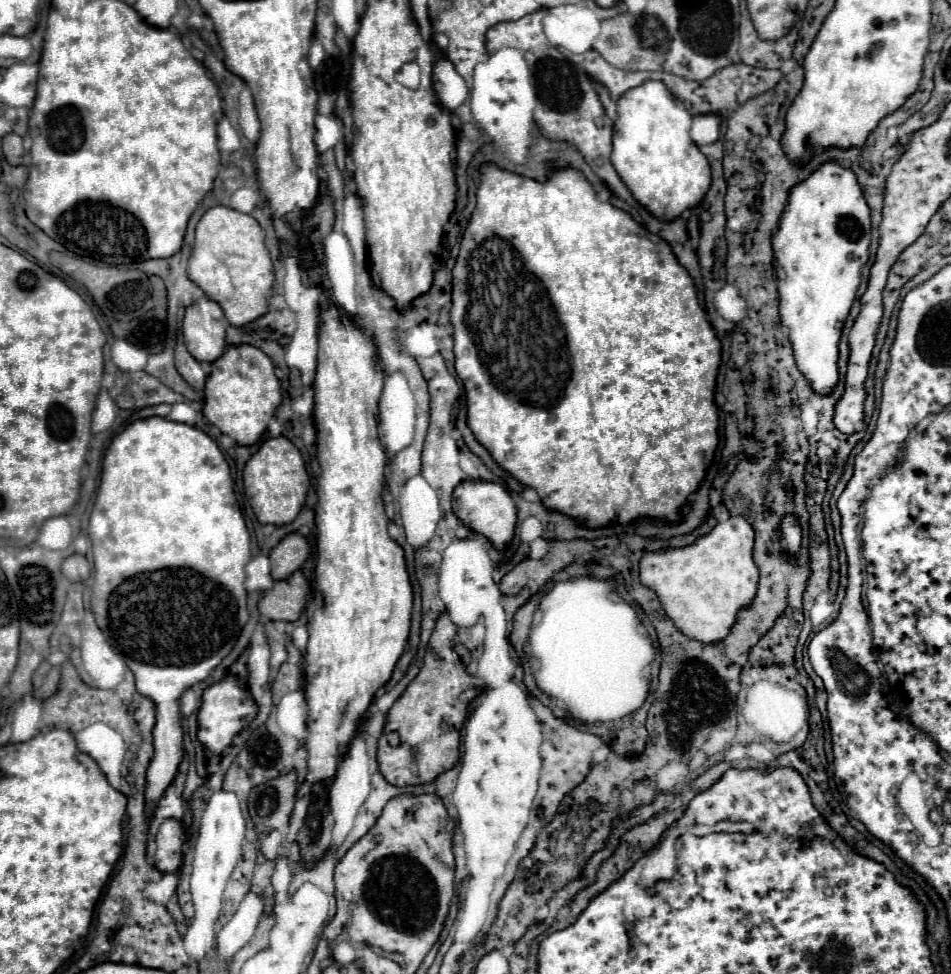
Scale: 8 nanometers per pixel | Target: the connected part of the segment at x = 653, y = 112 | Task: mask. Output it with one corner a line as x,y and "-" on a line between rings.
645,80
617,100
611,162
639,204
655,216
679,216
703,200
711,184
707,158
689,136
691,114
661,80

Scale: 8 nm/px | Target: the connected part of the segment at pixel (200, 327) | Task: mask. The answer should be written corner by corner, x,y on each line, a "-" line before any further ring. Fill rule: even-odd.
205,296
185,310
183,336
189,354
197,362
215,362
225,352
225,330
229,322
223,310

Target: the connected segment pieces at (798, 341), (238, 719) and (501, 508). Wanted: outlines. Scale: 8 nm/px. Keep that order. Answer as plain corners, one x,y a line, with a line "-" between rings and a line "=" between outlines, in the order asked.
837,160
821,164
803,182
789,188
787,202
777,220
777,232
773,236
773,252
779,272
779,314
781,324
787,324
789,328
789,338
793,338
791,346
795,352
797,368
811,382
811,388
815,392
827,394
839,380
837,344
861,282
861,268
869,260
869,236
871,220
863,190
853,170
843,168
=
227,676
203,692
203,704
197,714
199,720
197,740
213,754
221,754
227,746
231,746
233,736
239,734
245,726
249,726
249,722
255,716
257,716
257,708
255,702
251,700
251,694
239,686
235,676
=
463,480
453,490
453,512
471,530
483,534
495,548
505,548
513,538
515,520
517,520
517,506
515,506
513,498
509,496
509,492
499,482

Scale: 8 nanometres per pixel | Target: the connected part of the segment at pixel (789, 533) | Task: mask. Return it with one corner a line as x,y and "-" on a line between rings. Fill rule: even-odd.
787,516
787,520
783,520
783,540
787,544
787,552
795,556
801,546
801,528
797,526
793,516

